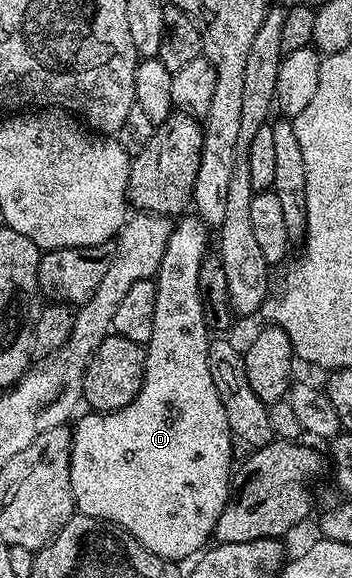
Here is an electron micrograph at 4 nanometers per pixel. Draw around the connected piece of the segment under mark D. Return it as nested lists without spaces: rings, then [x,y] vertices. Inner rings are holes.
[[[181,218],[179,220],[181,223],[177,222],[173,226],[170,241],[166,243],[166,253],[162,253],[160,268],[156,270],[154,276],[156,285],[154,333],[150,333],[150,341],[147,343],[144,352],[144,380],[142,381],[142,389],[136,394],[136,400],[130,405],[126,405],[120,411],[88,413],[88,416],[80,424],[75,424],[72,433],[72,460],[70,461],[70,485],[74,493],[76,511],[79,514],[89,515],[97,519],[97,521],[121,527],[129,535],[134,536],[150,553],[173,561],[181,561],[180,559],[188,558],[191,560],[193,556],[203,552],[209,546],[216,529],[218,517],[222,513],[224,506],[228,504],[230,480],[234,474],[234,462],[232,463],[232,443],[234,444],[234,436],[228,428],[226,409],[222,409],[222,401],[218,397],[218,389],[214,389],[214,377],[210,377],[210,365],[208,364],[210,328],[204,317],[204,299],[201,297],[200,290],[198,289],[198,273],[202,269],[202,261],[210,251],[210,248],[208,248],[210,228],[200,218],[191,218]]]

